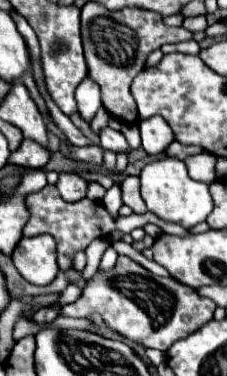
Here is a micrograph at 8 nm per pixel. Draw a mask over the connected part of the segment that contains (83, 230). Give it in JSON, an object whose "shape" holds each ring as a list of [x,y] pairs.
{"shape":[[[45,185],[41,191],[37,193],[29,193],[25,197],[25,205],[29,209],[29,223],[25,227],[25,237],[35,237],[35,235],[43,235],[49,233],[51,237],[55,237],[57,243],[57,263],[61,271],[67,271],[71,267],[73,255],[81,249],[85,249],[93,239],[97,237],[109,237],[111,231],[119,229],[123,233],[131,233],[137,227],[143,227],[151,221],[151,215],[129,215],[129,217],[121,217],[121,215],[111,215],[103,203],[99,201],[91,201],[91,199],[81,199],[77,203],[67,203],[61,199],[59,191],[55,185]]]}

